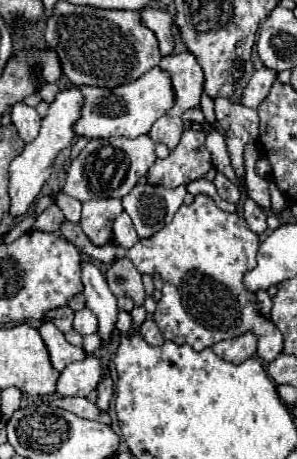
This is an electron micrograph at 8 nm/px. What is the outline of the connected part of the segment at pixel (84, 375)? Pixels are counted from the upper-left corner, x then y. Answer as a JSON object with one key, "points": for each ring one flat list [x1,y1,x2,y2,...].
{"points":[[86,355,86,359,70,363,56,381,56,395,60,397,86,397,96,389,102,379,102,365,94,355]]}

